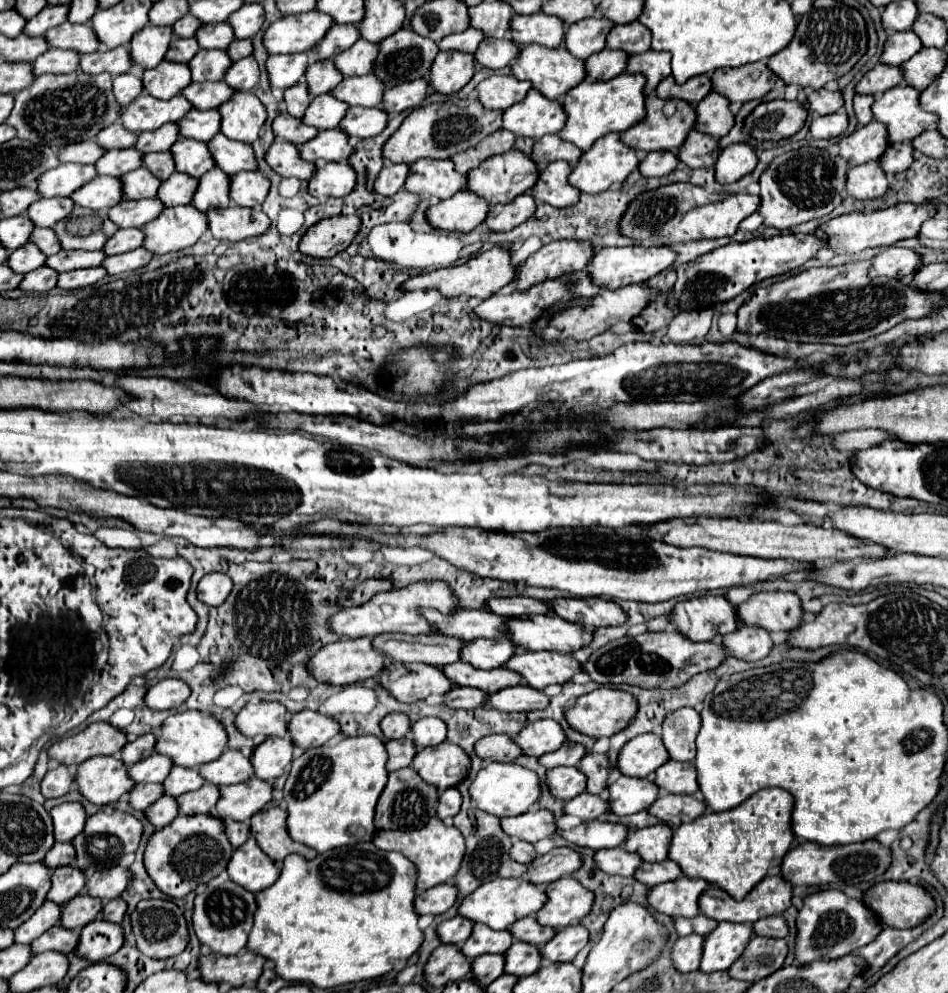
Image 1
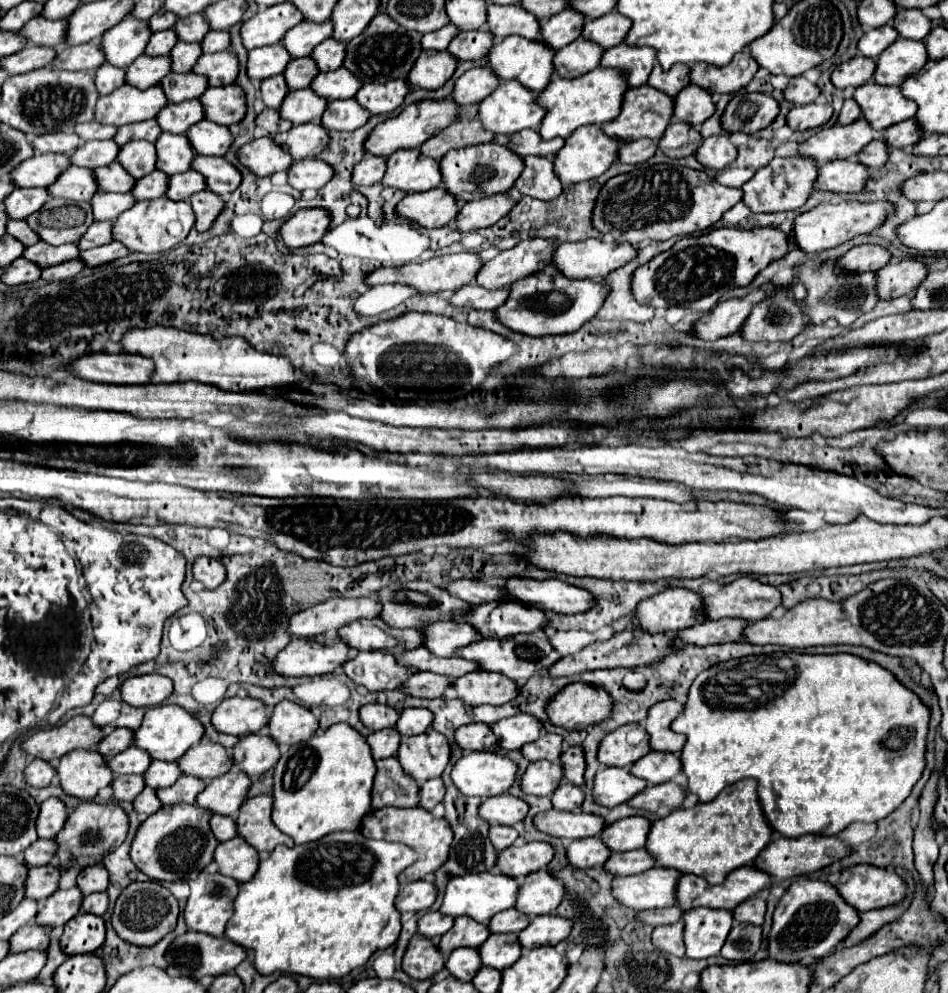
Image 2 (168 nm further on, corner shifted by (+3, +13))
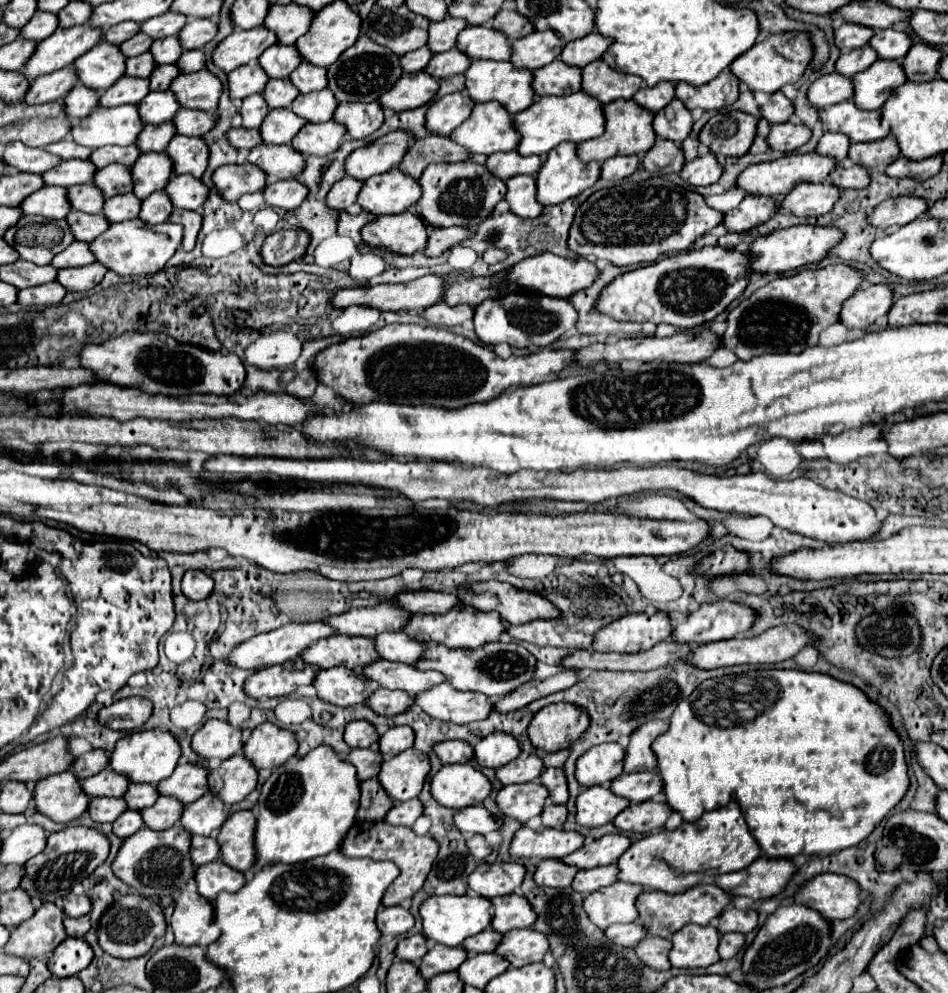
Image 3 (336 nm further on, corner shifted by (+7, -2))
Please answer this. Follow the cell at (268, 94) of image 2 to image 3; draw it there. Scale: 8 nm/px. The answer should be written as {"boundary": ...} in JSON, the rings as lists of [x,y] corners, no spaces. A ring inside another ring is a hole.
{"boundary":[[[252,95],[242,101],[242,107],[238,109],[238,113],[242,115],[244,129],[258,129],[268,113],[268,105],[264,103],[262,95]]]}

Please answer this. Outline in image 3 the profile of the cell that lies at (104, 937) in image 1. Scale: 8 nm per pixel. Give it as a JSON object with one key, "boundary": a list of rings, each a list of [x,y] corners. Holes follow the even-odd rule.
{"boundary":[[[66,937],[48,959],[48,969],[54,977],[72,977],[86,969],[92,961],[94,953],[84,939]]]}

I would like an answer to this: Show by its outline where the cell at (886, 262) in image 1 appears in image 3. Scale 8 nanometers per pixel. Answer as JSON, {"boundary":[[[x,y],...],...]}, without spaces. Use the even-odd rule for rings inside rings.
{"boundary":[[[828,265],[824,269],[804,269],[794,275],[782,275],[742,299],[738,307],[728,313],[720,347],[734,351],[742,361],[762,353],[800,353],[806,347],[814,347],[818,345],[820,331],[838,321],[842,303],[862,285],[862,279],[862,271],[848,265]]]}

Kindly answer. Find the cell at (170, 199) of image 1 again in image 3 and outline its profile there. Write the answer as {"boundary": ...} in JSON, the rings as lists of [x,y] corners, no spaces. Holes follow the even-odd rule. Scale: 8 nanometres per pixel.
{"boundary":[[[132,193],[114,195],[112,199],[104,201],[102,215],[110,223],[118,223],[118,221],[126,221],[126,219],[136,219],[138,211],[140,211],[140,203],[142,201],[136,199],[136,195],[132,195]]]}

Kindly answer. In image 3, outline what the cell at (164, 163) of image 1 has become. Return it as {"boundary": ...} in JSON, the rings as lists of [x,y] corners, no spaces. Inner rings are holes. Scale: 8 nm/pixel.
{"boundary":[[[108,165],[104,169],[98,169],[92,177],[92,183],[102,191],[104,197],[112,197],[118,193],[130,193],[132,191],[132,175],[130,169],[124,165]]]}

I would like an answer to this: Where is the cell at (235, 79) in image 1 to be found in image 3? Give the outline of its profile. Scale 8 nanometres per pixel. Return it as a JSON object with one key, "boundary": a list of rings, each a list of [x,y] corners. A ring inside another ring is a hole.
{"boundary":[[[210,71],[182,73],[170,83],[170,91],[176,95],[180,107],[196,111],[216,111],[222,83]]]}

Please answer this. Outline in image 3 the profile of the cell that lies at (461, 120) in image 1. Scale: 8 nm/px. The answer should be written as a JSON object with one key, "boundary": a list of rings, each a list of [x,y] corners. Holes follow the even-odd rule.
{"boundary":[[[394,131],[352,151],[352,155],[348,155],[344,161],[346,175],[358,181],[366,181],[372,175],[394,169],[408,151],[410,141],[412,135],[408,135],[406,131]]]}

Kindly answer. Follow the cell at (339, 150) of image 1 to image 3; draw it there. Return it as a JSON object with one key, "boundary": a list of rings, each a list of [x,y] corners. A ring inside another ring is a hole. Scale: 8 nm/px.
{"boundary":[[[258,145],[250,149],[248,163],[260,167],[268,181],[294,179],[304,167],[302,155],[290,145]]]}

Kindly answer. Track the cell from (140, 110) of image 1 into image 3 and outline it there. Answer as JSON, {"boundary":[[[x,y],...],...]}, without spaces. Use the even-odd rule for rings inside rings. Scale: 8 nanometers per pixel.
{"boundary":[[[120,105],[112,109],[96,109],[92,115],[80,119],[70,135],[84,147],[132,145],[142,131],[142,121],[134,105]]]}

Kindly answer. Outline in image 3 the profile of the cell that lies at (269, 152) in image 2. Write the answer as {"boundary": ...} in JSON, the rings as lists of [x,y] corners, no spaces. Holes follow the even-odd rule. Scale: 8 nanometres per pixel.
{"boundary":[[[224,165],[212,173],[212,181],[226,201],[238,201],[246,193],[262,191],[266,185],[264,171],[258,167],[246,165]]]}

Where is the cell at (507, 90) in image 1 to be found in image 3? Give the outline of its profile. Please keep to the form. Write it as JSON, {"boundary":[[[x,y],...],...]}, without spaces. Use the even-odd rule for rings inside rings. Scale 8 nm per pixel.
{"boundary":[[[452,93],[444,95],[436,101],[430,103],[426,111],[426,121],[424,127],[436,135],[448,137],[460,123],[468,119],[472,113],[472,99],[468,99],[466,93]]]}

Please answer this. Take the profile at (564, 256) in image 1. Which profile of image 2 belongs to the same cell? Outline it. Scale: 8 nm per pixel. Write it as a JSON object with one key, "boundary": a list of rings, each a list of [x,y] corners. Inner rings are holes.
{"boundary":[[[530,238],[516,244],[510,250],[500,252],[496,258],[488,260],[476,276],[476,284],[496,290],[512,286],[524,276],[532,276],[538,268],[552,264],[556,250],[556,240],[550,238]]]}

